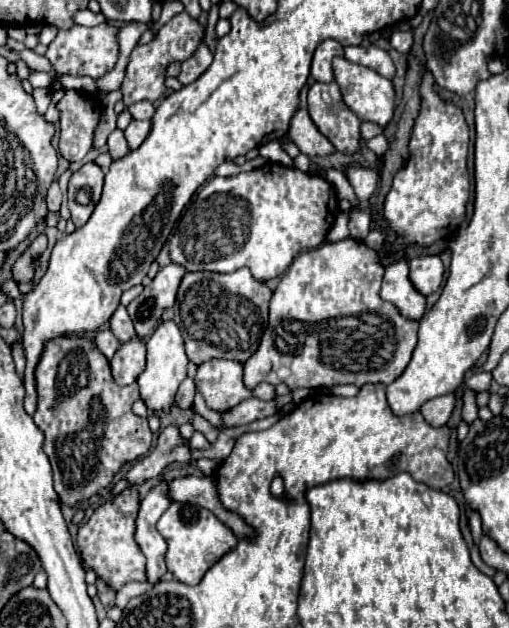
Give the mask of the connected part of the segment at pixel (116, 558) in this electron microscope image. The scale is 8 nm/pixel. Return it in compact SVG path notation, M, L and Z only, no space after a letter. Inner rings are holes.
M125 489L119 497L101 505L89 521L79 525L77 549L83 557L83 563L91 567L99 577L103 577L115 591L129 581L145 581L145 555L133 539L137 511L137 493L133 489Z

